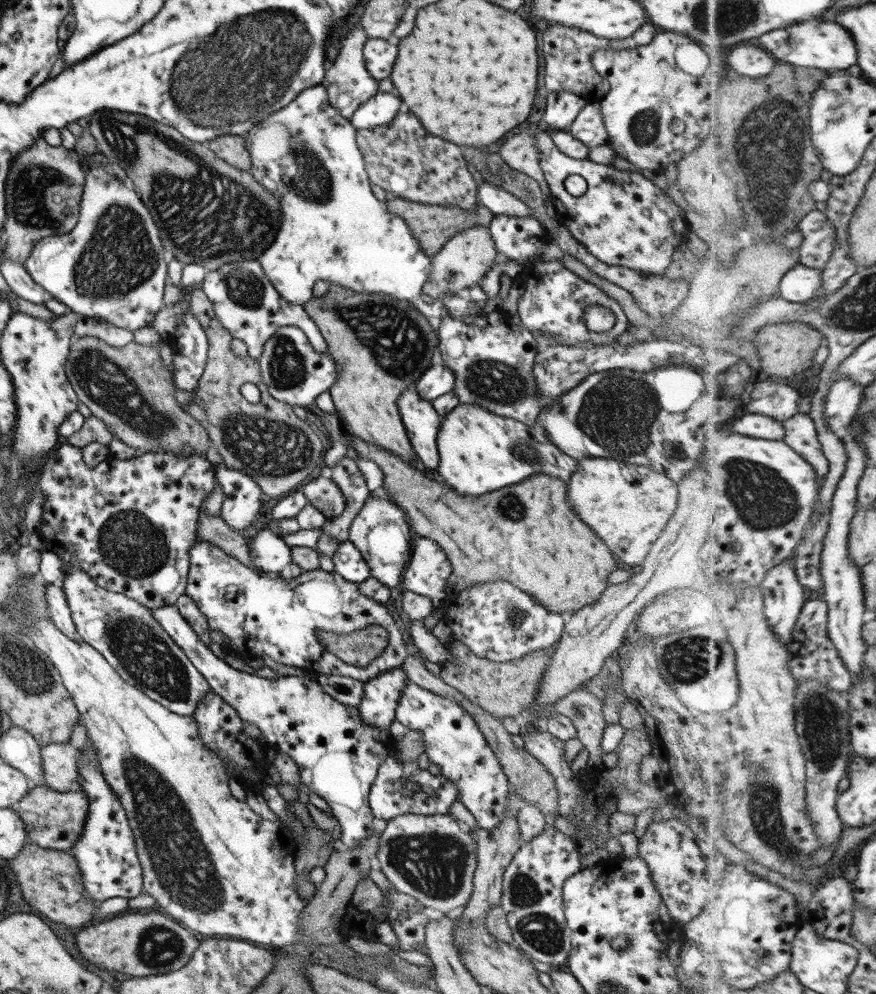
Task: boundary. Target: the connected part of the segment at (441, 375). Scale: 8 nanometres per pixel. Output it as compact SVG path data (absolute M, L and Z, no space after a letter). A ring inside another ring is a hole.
M435 360L413 385L423 400L430 401L451 391L454 380L453 373Z

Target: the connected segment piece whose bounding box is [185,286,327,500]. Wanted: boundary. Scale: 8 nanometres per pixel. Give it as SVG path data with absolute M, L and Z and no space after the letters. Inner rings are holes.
M199 286L187 297L189 309L206 334L208 349L203 373L193 392L192 401L185 409L205 429L211 446L219 453L222 463L230 469L244 472L251 477L263 494L273 500L289 494L301 484L323 460L327 441L307 422L299 419L291 406L275 400L261 382L258 362L249 355L236 356L229 349L232 336L217 320L213 306ZM251 382L260 392L260 399L253 404L239 393L239 386Z

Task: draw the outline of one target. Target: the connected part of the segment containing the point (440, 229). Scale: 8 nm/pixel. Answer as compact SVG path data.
M387 197L384 202L387 212L402 218L409 229L411 236L419 243L419 249L423 255L431 258L452 238L456 233L473 226L487 227L491 220L491 213L481 208L481 214L476 211L463 210L459 207L447 205L429 205L411 202L399 197Z

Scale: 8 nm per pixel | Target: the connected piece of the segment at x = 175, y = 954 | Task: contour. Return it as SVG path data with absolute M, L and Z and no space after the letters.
M147 910L146 914L110 916L74 931L75 944L85 960L107 971L123 972L129 977L170 973L185 966L201 939L173 918L167 919L163 912L159 913L157 910Z

